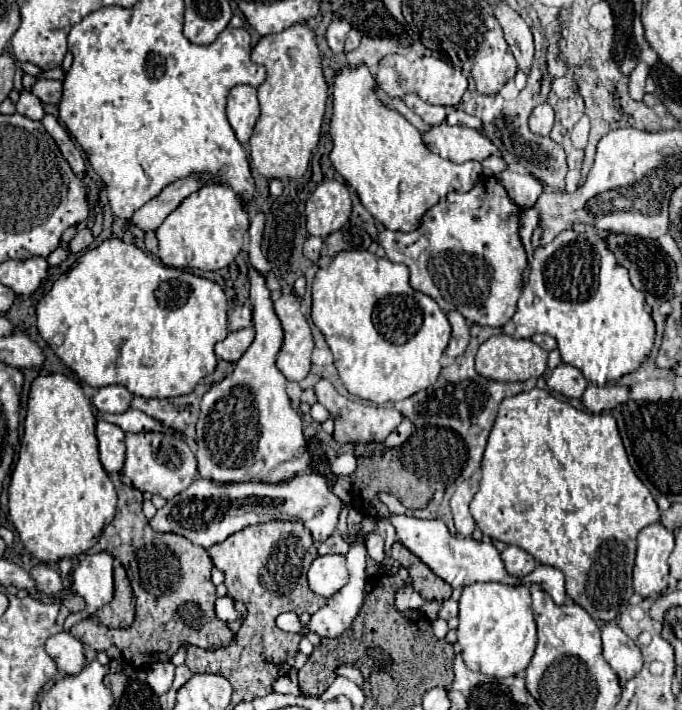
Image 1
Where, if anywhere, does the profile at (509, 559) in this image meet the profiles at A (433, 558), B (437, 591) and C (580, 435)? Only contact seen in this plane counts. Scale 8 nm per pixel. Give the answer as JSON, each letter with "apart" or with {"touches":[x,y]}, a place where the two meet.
{"A":{"touches":[505,568]},"B":"apart","C":{"touches":[525,551]}}

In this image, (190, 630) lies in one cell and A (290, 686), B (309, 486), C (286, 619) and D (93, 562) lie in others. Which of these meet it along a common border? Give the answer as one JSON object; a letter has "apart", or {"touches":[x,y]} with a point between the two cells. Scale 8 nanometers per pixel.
{"A":"apart","B":{"touches":[178,534]},"C":"apart","D":{"touches":[100,551]}}

